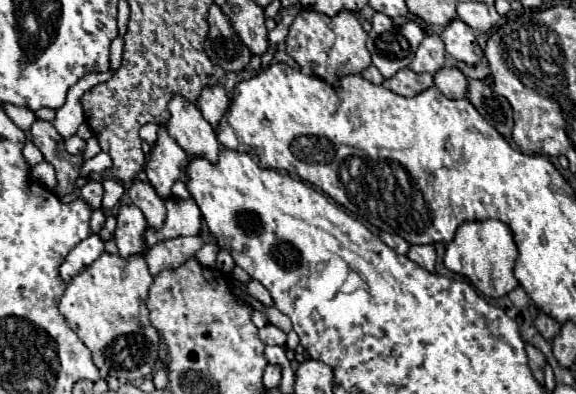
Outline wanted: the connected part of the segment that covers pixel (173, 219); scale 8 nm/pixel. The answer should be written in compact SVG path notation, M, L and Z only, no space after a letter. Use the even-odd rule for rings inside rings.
M169 197L165 199L165 207L167 207L167 217L161 229L153 229L147 227L143 241L147 245L145 253L163 241L175 239L175 237L189 237L189 235L199 235L199 227L201 227L201 211L197 207L197 203L193 199L179 199L179 197Z

